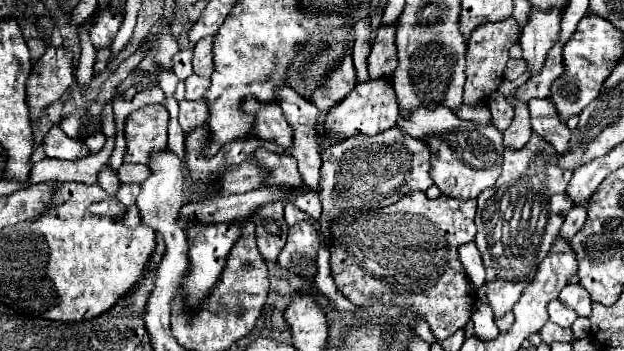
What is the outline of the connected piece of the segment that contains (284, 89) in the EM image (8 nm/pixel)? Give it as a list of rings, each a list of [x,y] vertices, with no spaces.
[[[279,84],[275,88],[275,102],[281,106],[281,110],[285,112],[285,120],[289,120],[289,126],[293,128],[293,148],[291,148],[291,156],[297,160],[299,164],[299,172],[301,178],[305,180],[305,186],[315,190],[319,186],[319,168],[321,168],[321,148],[319,148],[319,140],[317,140],[317,128],[321,122],[321,110],[311,104],[309,100],[301,98],[291,86],[287,84]]]

